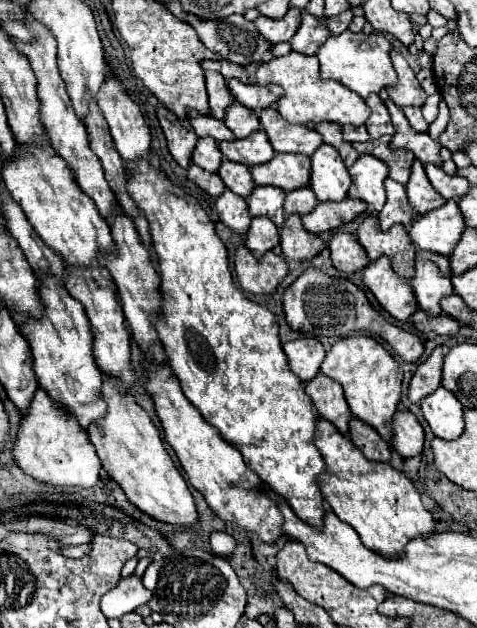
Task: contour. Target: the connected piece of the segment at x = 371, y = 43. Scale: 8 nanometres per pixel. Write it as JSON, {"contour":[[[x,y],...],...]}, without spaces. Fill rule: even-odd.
{"contour":[[[342,32],[340,36],[330,36],[324,46],[318,48],[316,58],[320,60],[320,78],[322,80],[336,80],[362,98],[366,98],[372,92],[380,92],[384,86],[390,86],[396,82],[396,72],[390,62],[390,50],[392,44],[386,40],[384,34],[364,34],[364,32]]]}

